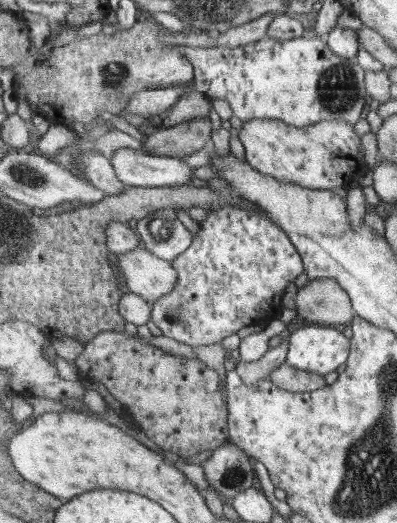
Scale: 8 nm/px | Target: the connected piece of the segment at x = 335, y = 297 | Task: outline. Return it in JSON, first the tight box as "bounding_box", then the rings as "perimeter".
{"bounding_box":[295,277,357,328],"perimeter":[[[333,277],[311,279],[304,288],[297,288],[295,307],[296,313],[303,319],[325,327],[342,328],[357,316],[350,295]]]}

